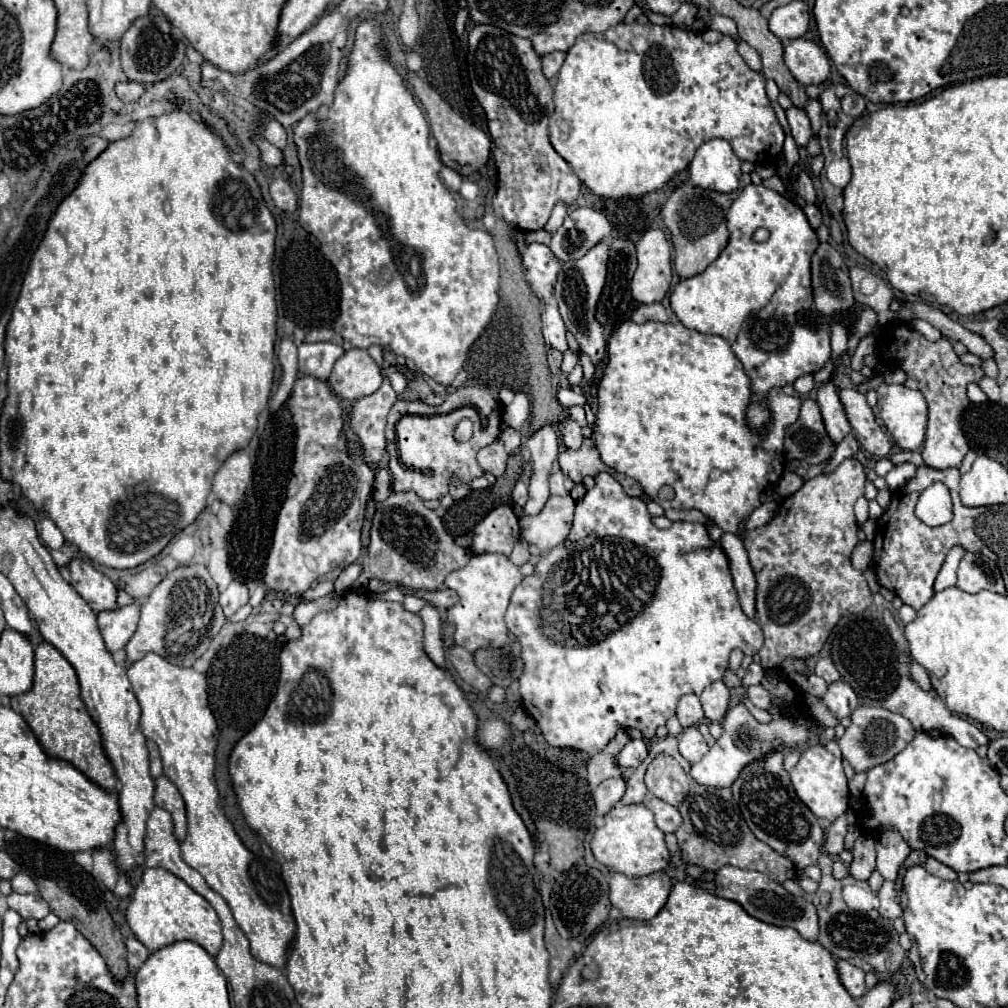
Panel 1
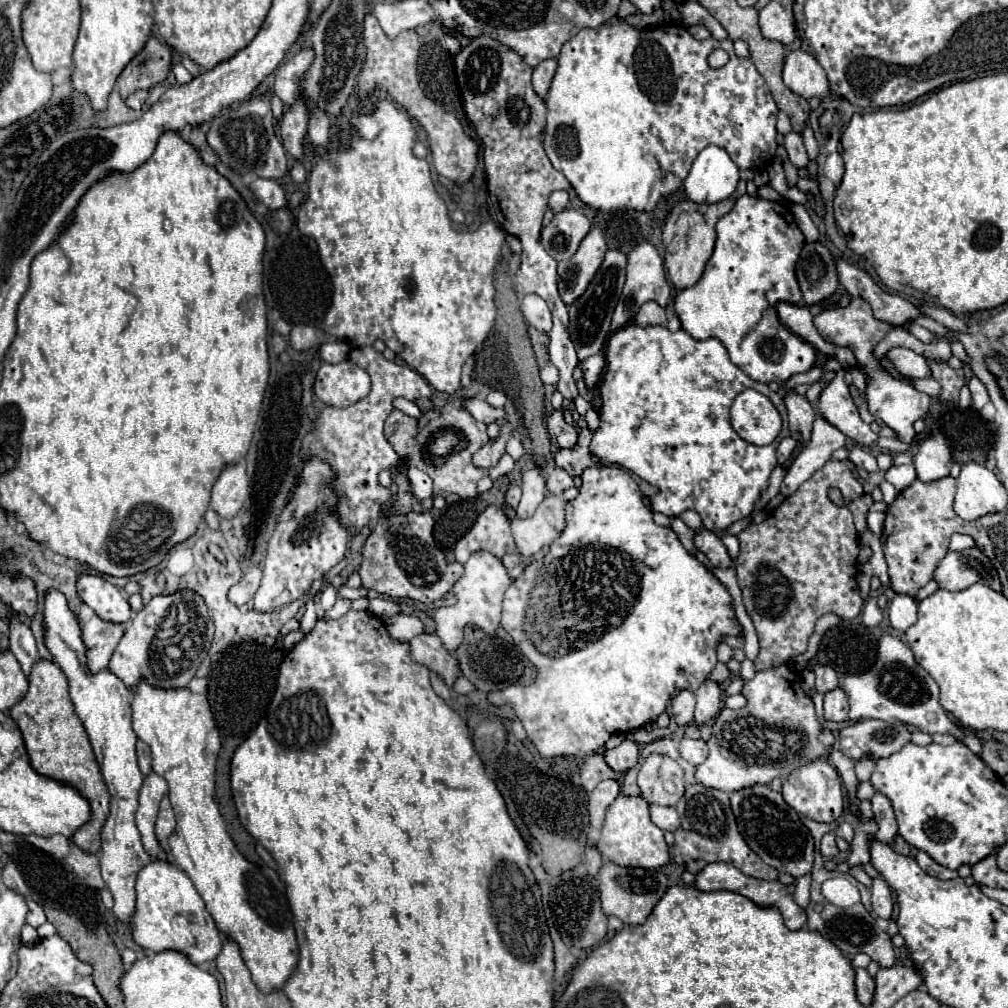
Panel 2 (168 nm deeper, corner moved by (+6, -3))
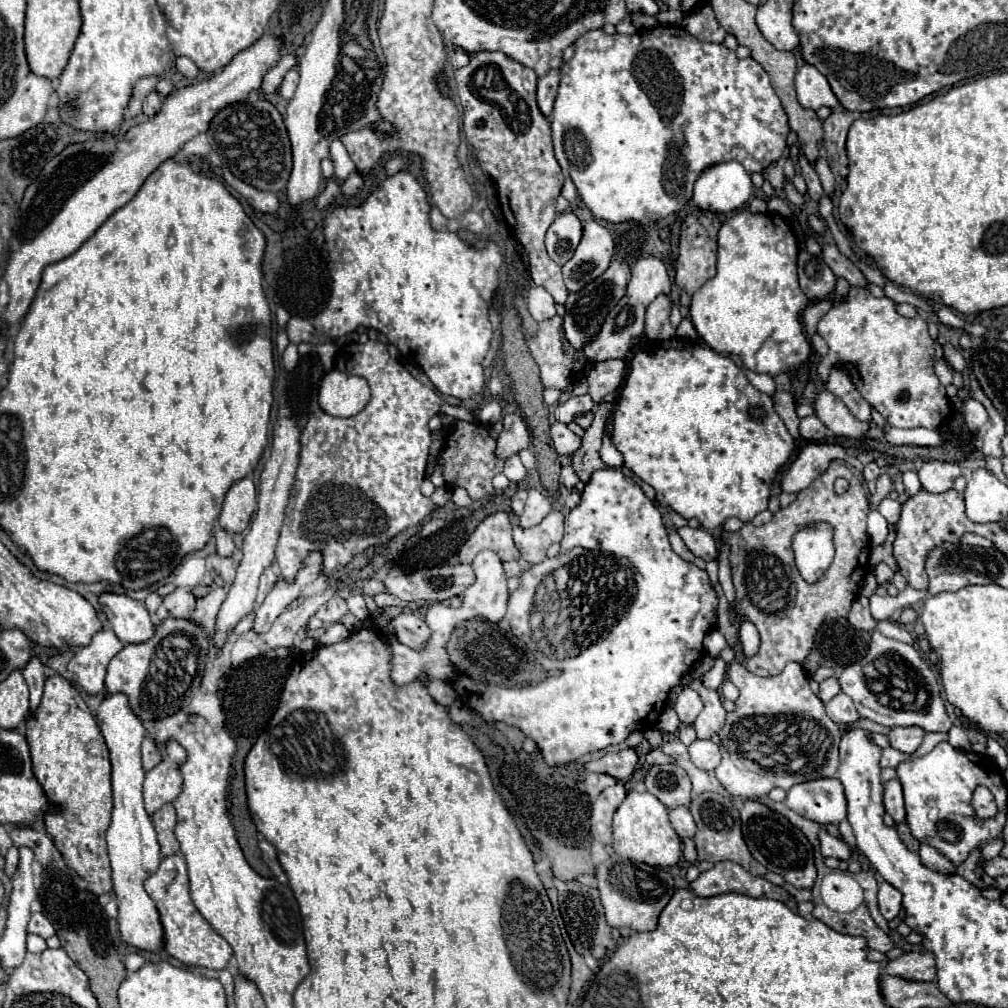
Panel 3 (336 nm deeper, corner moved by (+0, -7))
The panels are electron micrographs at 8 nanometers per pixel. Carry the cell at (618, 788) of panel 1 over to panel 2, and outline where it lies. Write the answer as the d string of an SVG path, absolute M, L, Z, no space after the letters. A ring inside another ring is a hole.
M605 780L601 782L589 796L589 818L593 828L601 828L607 806L619 796L619 784L617 780Z

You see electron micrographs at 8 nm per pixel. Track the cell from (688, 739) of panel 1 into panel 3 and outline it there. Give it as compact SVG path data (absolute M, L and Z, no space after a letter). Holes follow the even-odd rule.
M695 740L691 746L689 746L689 754L691 754L691 760L697 768L701 770L715 770L721 762L721 750L715 742L711 740Z

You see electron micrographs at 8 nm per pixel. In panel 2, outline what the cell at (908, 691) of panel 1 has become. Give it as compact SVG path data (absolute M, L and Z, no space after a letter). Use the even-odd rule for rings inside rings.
M891 634L881 636L879 654L873 668L865 674L845 676L843 690L849 696L851 722L861 718L879 718L885 722L901 722L911 732L921 730L927 734L951 734L959 742L965 738L963 730L947 716L939 704L939 686L935 680L915 662L909 646Z

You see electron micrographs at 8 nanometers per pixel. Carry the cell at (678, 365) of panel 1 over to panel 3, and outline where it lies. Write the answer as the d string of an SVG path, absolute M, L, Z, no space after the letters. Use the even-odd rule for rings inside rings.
M669 340L669 342L663 342L655 352L645 352L645 350L637 350L631 364L629 364L629 372L627 372L627 378L625 378L625 384L623 384L623 390L621 390L621 396L615 404L615 412L613 412L613 436L611 436L615 448L623 454L625 458L625 466L629 470L633 470L643 482L651 484L657 492L655 500L661 508L673 508L675 512L679 512L683 518L697 518L701 522L701 526L705 530L713 530L713 528L719 528L723 526L723 522L731 516L739 518L741 522L749 522L753 520L755 514L767 510L767 500L769 496L773 494L779 494L779 488L771 488L771 480L773 476L777 474L777 468L783 466L791 452L793 452L793 438L791 434L787 432L783 420L777 416L775 408L773 408L773 400L771 396L755 390L749 380L745 378L743 370L727 356L711 350L709 346L705 344L683 344L683 342L677 342L677 340ZM759 406L763 410L763 418L753 418L751 416L751 408Z

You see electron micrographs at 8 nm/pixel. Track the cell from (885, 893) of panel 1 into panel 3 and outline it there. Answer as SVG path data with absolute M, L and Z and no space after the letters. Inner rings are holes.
M883 882L879 886L879 908L887 920L893 920L901 910L901 892L889 882Z

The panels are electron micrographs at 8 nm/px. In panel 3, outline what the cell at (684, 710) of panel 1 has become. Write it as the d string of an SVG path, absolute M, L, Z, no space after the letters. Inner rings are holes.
M683 688L683 692L677 698L675 712L683 724L693 724L697 714L703 710L703 702L699 694L693 688Z

